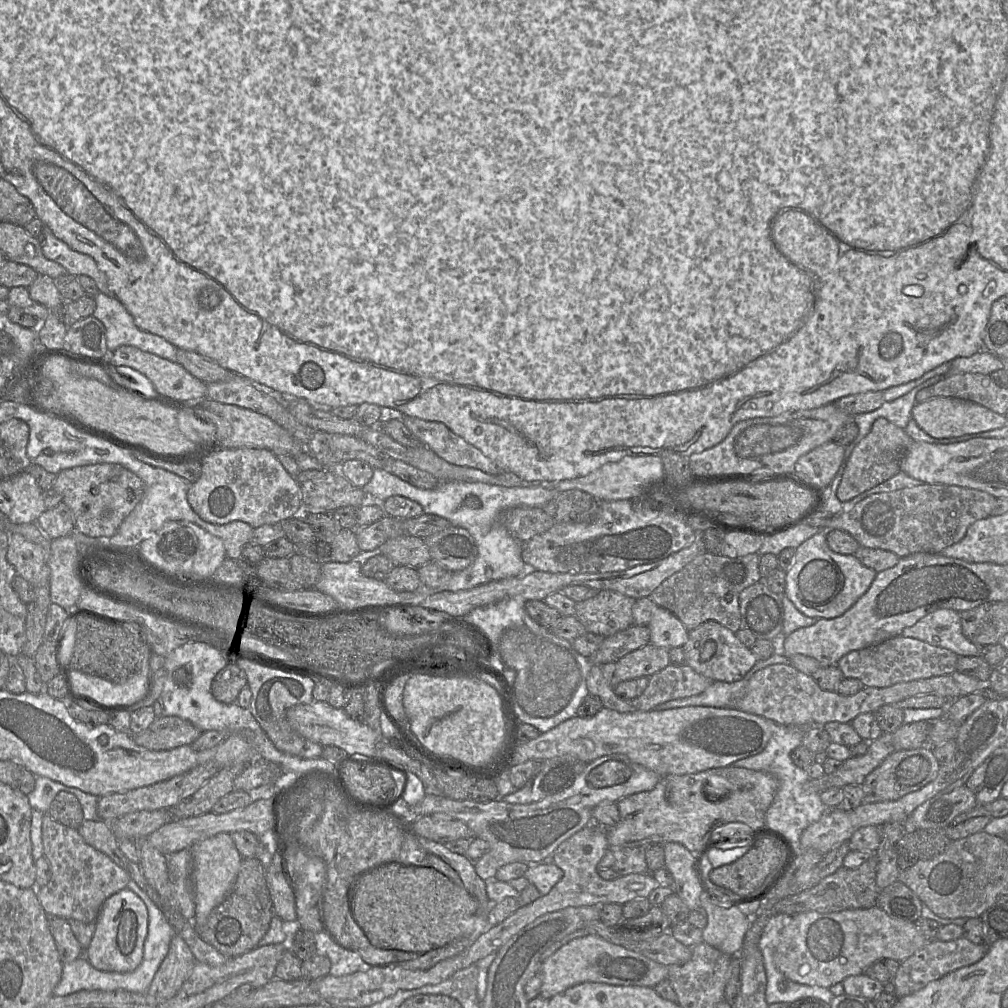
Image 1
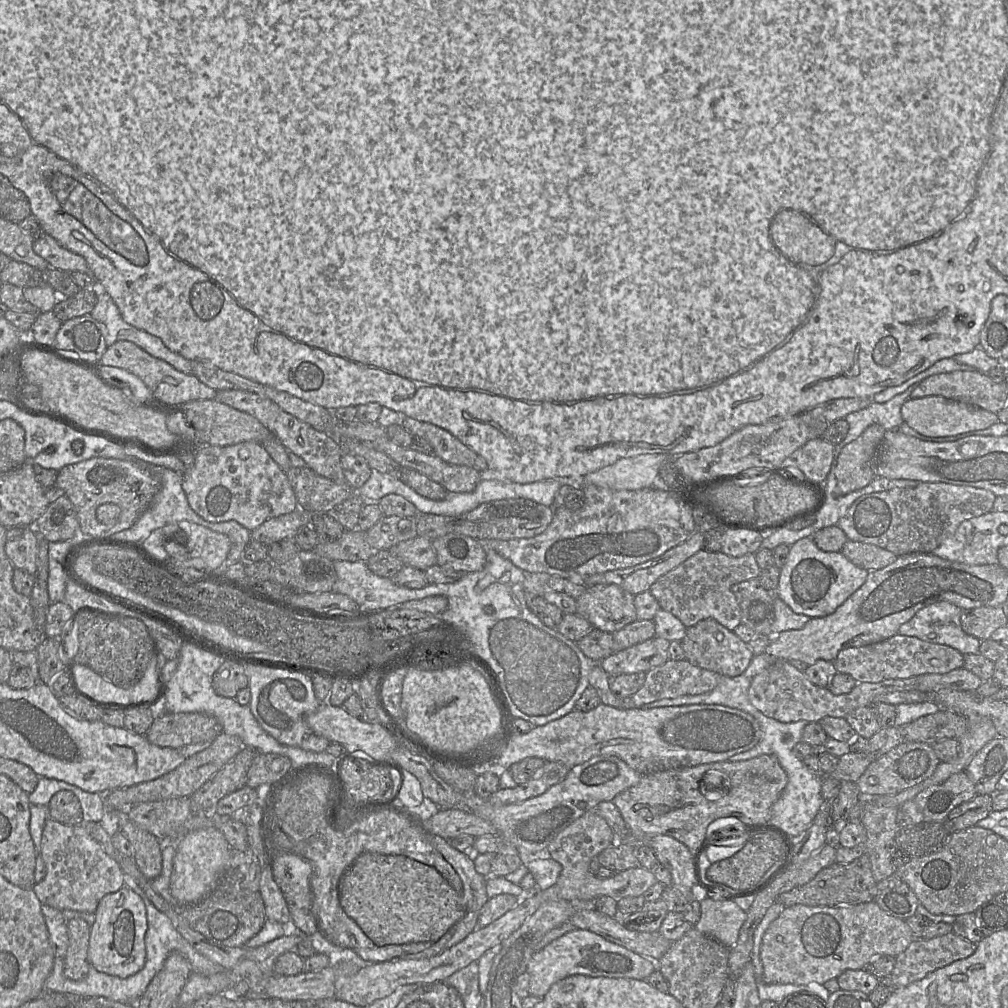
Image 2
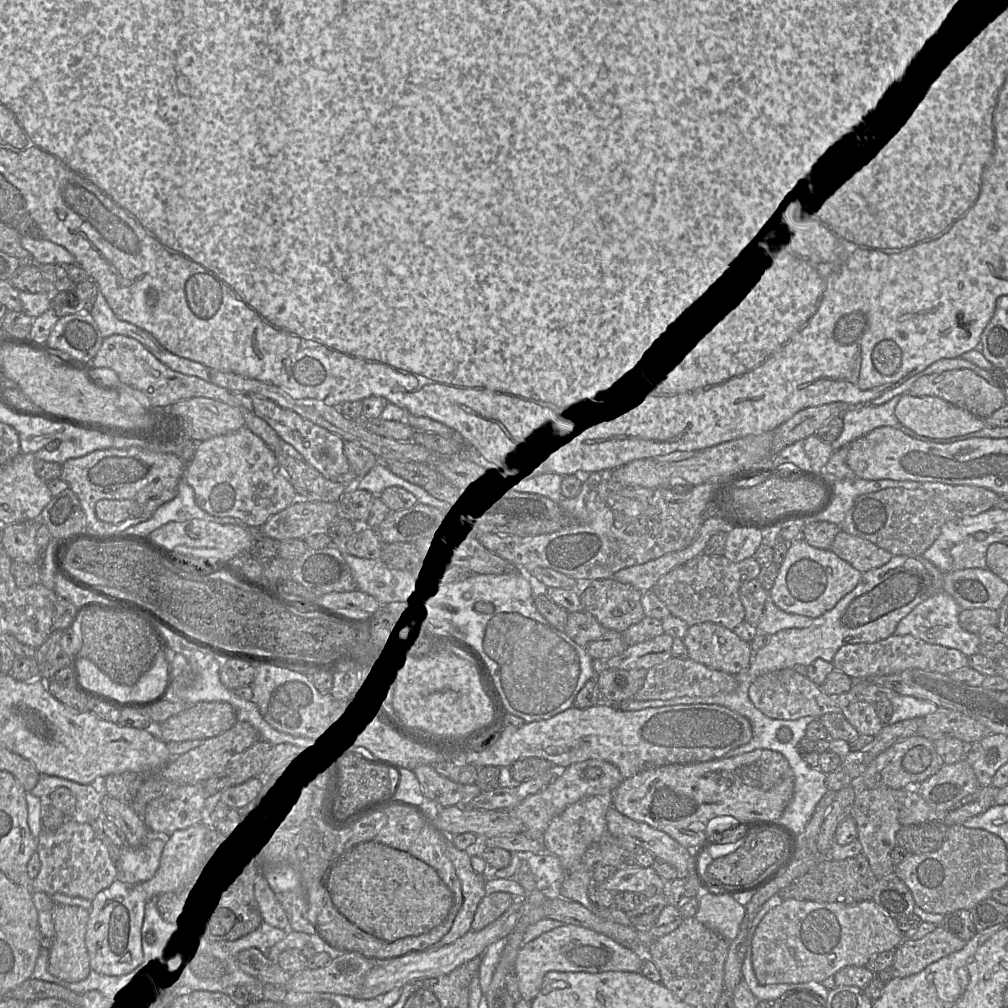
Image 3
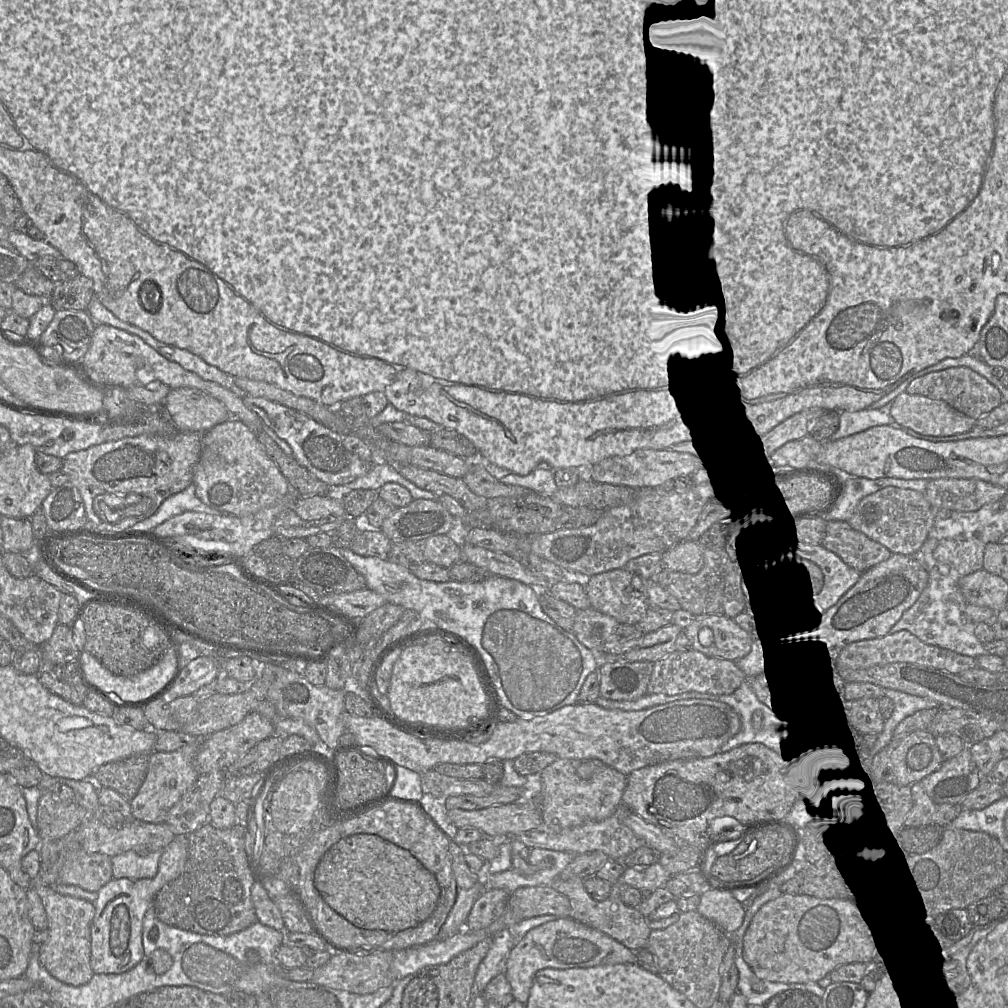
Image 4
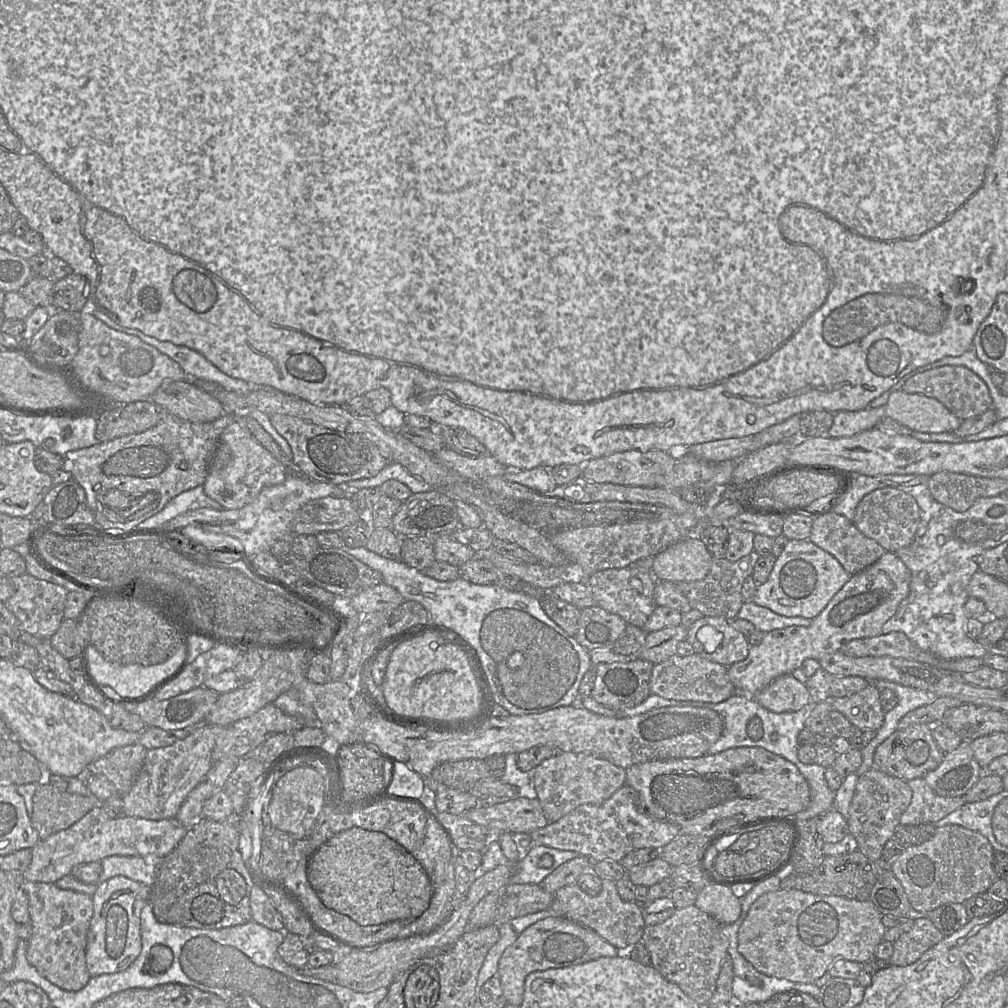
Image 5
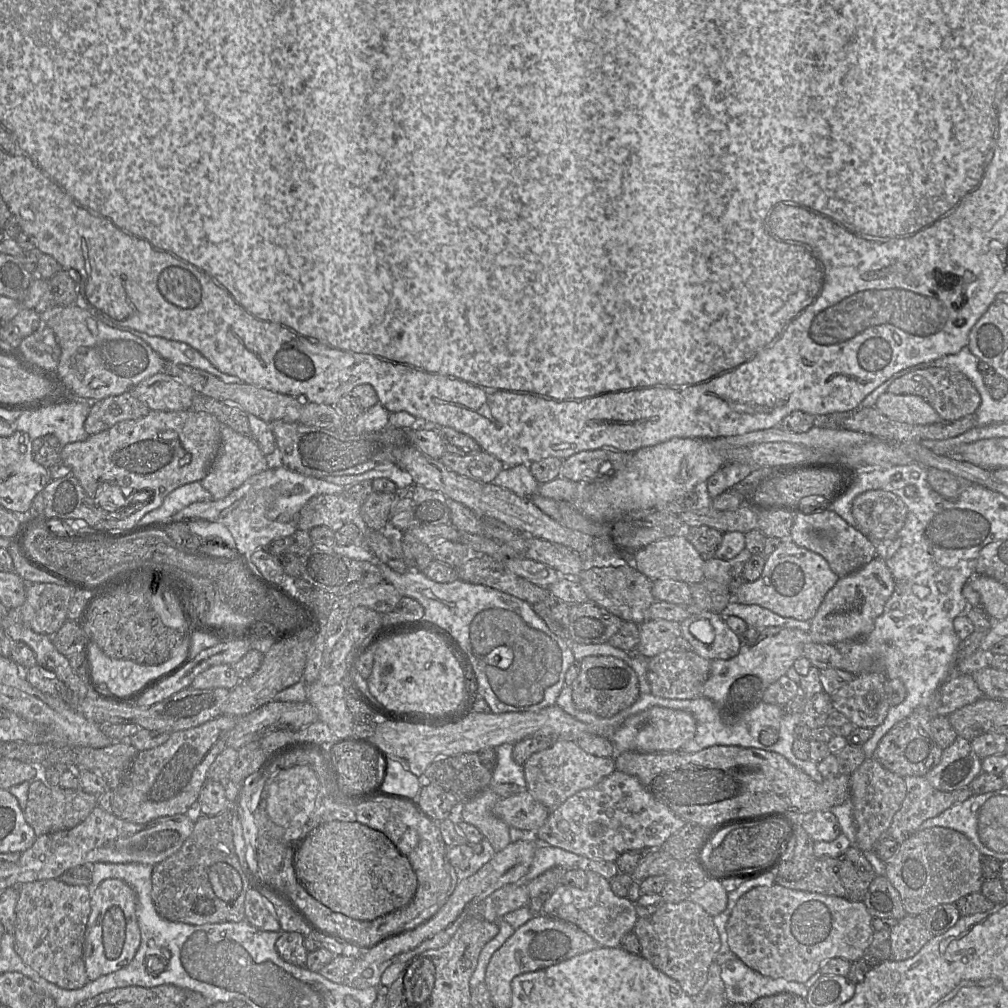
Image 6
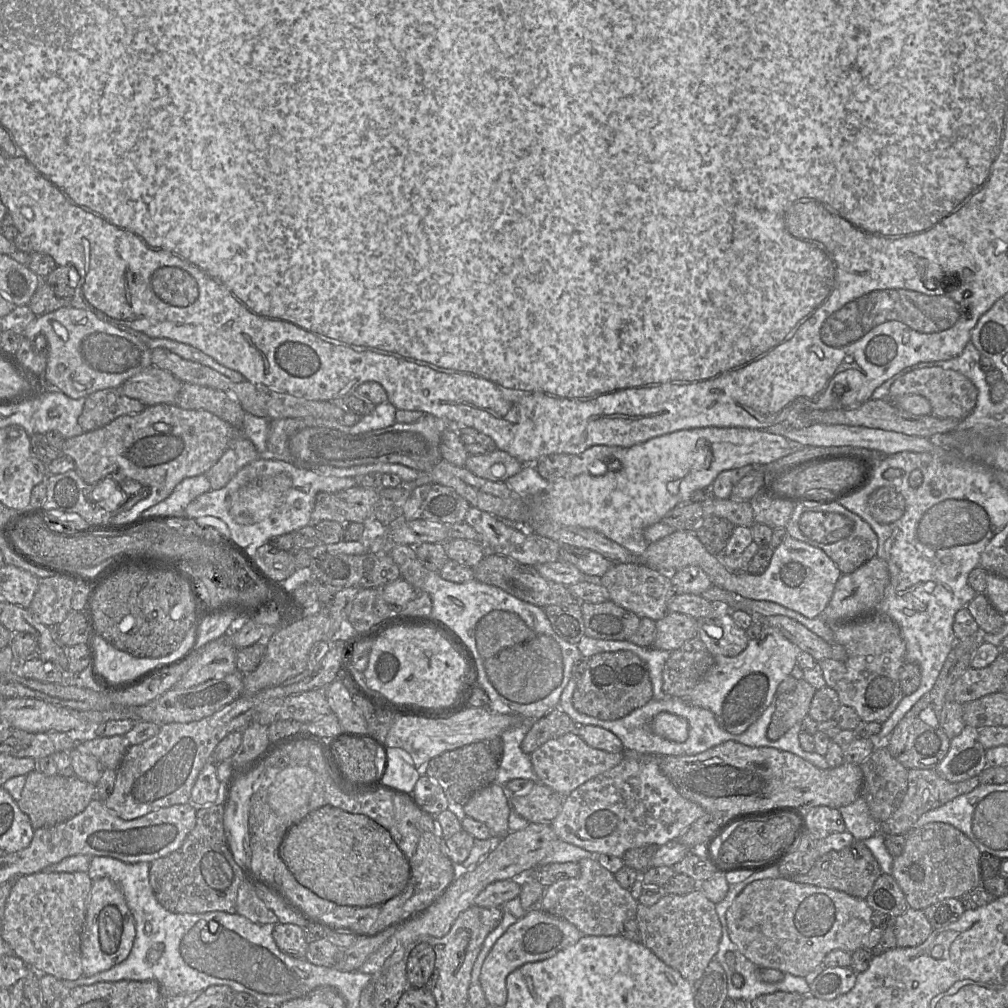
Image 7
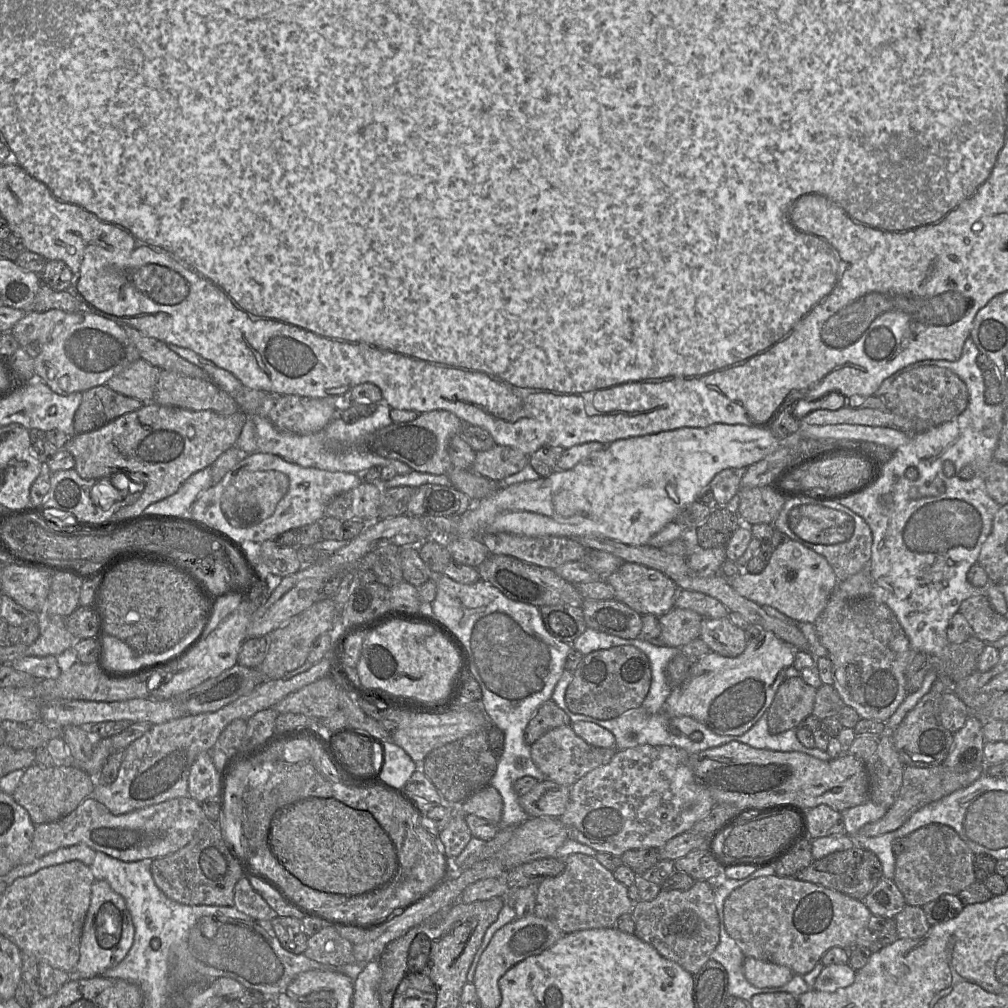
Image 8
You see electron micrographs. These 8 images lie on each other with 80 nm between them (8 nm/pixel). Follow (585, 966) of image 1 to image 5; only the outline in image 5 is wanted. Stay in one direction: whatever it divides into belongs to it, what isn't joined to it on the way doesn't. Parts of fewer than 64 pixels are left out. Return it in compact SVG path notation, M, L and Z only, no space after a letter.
M547 917L520 933L502 954L497 976L508 1004L519 1007L524 997L526 977L536 971L583 964L602 957L615 957L620 952L594 931L568 919Z

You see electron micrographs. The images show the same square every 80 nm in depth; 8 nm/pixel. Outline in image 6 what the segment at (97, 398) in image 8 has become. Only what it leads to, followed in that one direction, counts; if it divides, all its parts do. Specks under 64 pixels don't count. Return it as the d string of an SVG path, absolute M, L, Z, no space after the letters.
M128 391L117 396L91 401L84 428L88 435L93 435L111 428L118 422L140 419L149 412L149 407Z

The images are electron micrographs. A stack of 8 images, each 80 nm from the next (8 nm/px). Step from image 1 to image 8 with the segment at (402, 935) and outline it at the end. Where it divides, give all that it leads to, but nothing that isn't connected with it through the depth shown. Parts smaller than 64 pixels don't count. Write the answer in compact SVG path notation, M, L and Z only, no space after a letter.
M309 797L287 805L274 814L269 844L282 866L304 885L318 891L359 895L389 883L398 870L395 846L373 815L347 806L335 798Z

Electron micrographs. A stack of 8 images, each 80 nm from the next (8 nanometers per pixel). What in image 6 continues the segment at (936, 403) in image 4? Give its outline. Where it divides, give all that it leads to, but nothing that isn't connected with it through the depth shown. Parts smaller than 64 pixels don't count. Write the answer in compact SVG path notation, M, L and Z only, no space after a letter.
M892 394L880 396L875 406L888 418L911 425L928 425L942 421L936 410L921 396Z

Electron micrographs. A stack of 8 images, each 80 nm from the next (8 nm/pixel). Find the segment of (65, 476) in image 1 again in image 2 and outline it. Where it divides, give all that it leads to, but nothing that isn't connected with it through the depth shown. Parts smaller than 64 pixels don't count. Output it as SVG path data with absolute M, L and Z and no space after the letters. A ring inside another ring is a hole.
M102 457L64 466L58 471L55 485L64 490L75 507L79 520L78 535L94 537L111 536L131 527L149 508L159 490L159 481L138 461ZM107 503L121 509L120 517L114 523L102 523L97 518L97 508Z

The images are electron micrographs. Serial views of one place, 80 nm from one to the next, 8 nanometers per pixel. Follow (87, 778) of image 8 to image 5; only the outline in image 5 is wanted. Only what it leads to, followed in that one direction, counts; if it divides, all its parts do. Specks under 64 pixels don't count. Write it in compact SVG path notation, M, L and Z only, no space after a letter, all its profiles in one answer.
M48 782L38 783L30 820L40 839L45 839L71 827L97 804L93 795L61 792Z

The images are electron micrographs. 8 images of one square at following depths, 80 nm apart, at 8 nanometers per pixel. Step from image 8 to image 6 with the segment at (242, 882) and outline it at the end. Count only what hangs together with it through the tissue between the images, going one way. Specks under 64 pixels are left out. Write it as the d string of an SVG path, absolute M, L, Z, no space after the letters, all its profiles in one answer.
M253 886L246 892L244 911L245 919L257 929L280 933L280 924L271 909L271 903Z

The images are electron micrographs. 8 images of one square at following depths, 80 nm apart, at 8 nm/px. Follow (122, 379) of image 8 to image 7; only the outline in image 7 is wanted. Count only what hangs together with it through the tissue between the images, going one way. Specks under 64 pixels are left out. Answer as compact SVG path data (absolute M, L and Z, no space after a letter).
M149 366L127 379L119 391L127 397L141 401L145 406L174 404L182 381L166 370Z

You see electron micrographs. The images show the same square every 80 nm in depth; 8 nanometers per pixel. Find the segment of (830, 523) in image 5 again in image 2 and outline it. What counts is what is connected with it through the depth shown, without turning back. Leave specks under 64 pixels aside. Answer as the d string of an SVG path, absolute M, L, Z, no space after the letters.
M849 540L841 553L853 564L866 570L879 570L893 563L898 556L879 546Z

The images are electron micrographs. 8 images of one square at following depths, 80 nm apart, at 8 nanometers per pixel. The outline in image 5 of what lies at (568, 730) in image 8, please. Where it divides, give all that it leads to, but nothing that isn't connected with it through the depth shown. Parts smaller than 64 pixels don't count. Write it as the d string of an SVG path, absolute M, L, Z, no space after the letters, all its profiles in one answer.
M559 752L531 772L530 793L536 797L548 823L553 823L584 804L599 805L626 784L626 769L584 753Z

